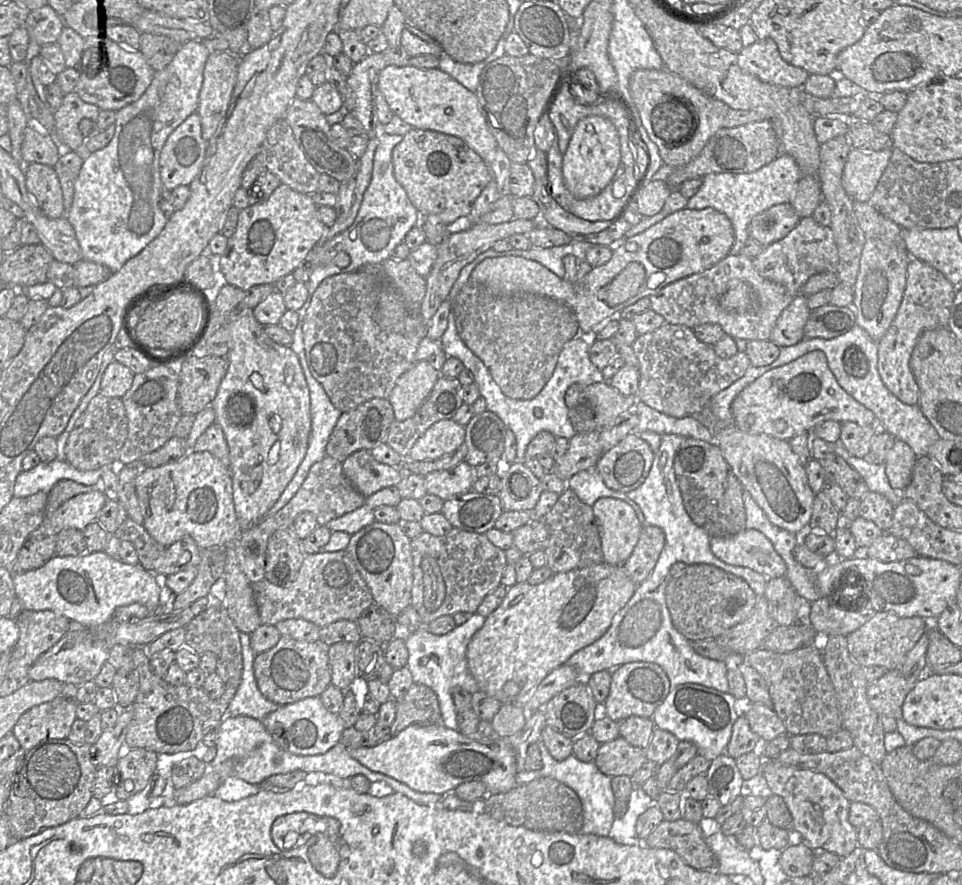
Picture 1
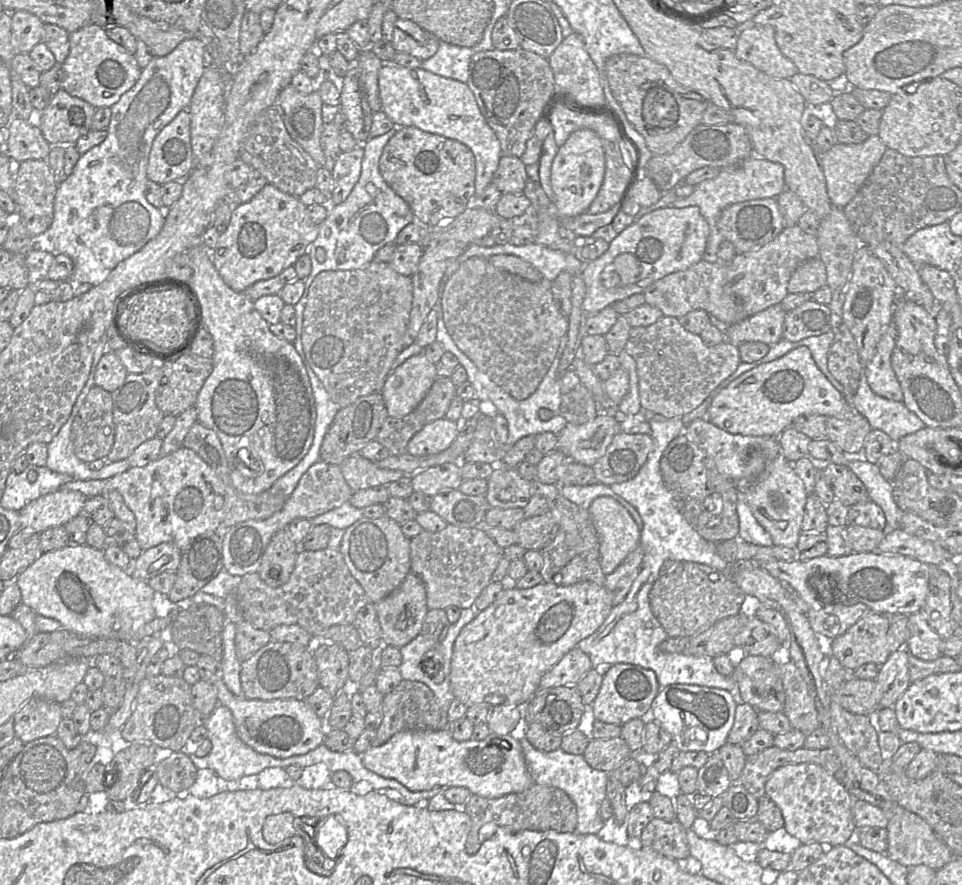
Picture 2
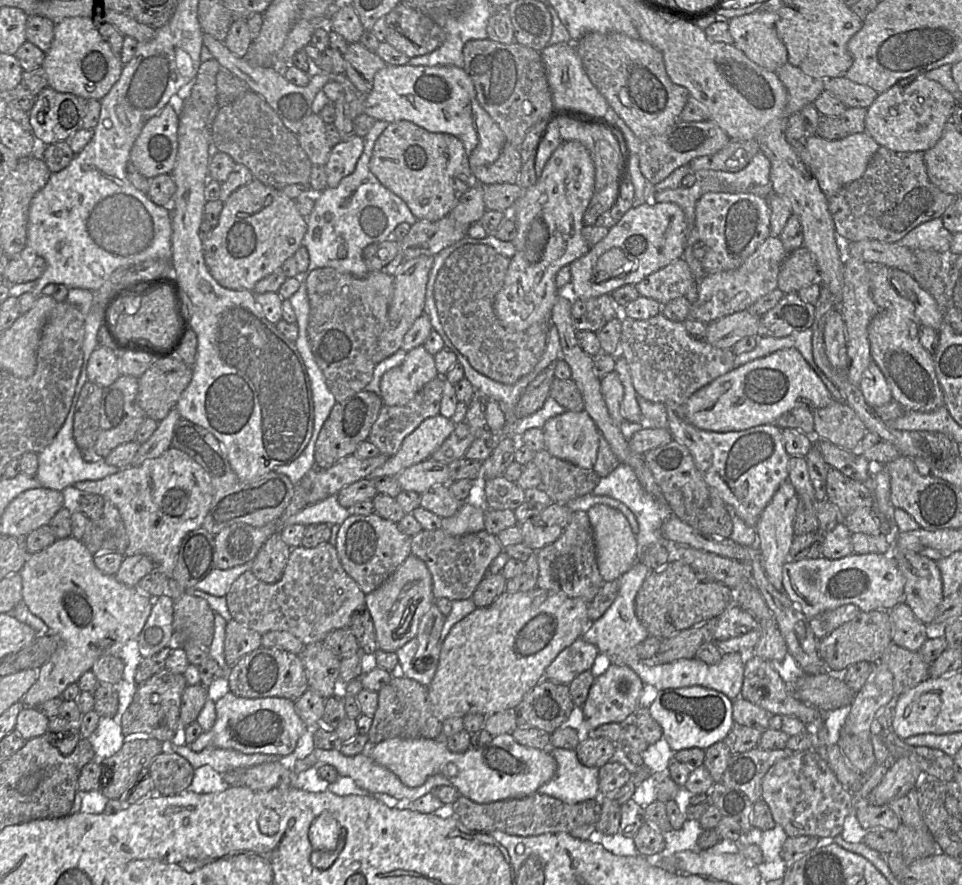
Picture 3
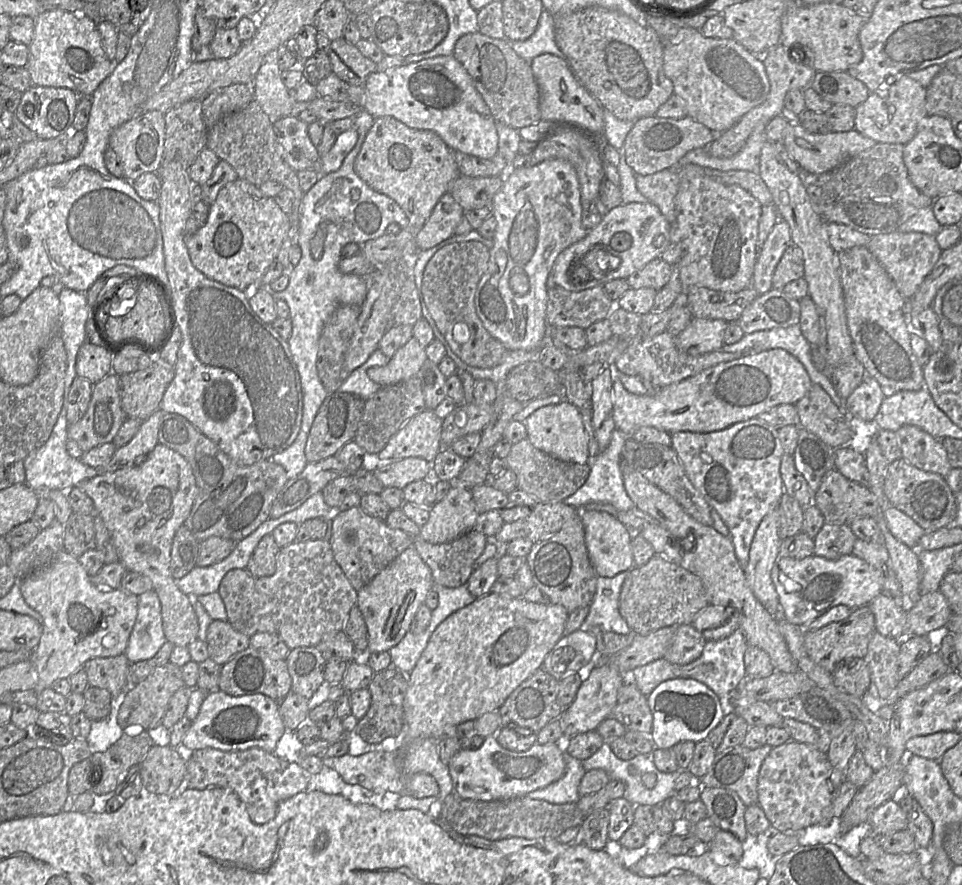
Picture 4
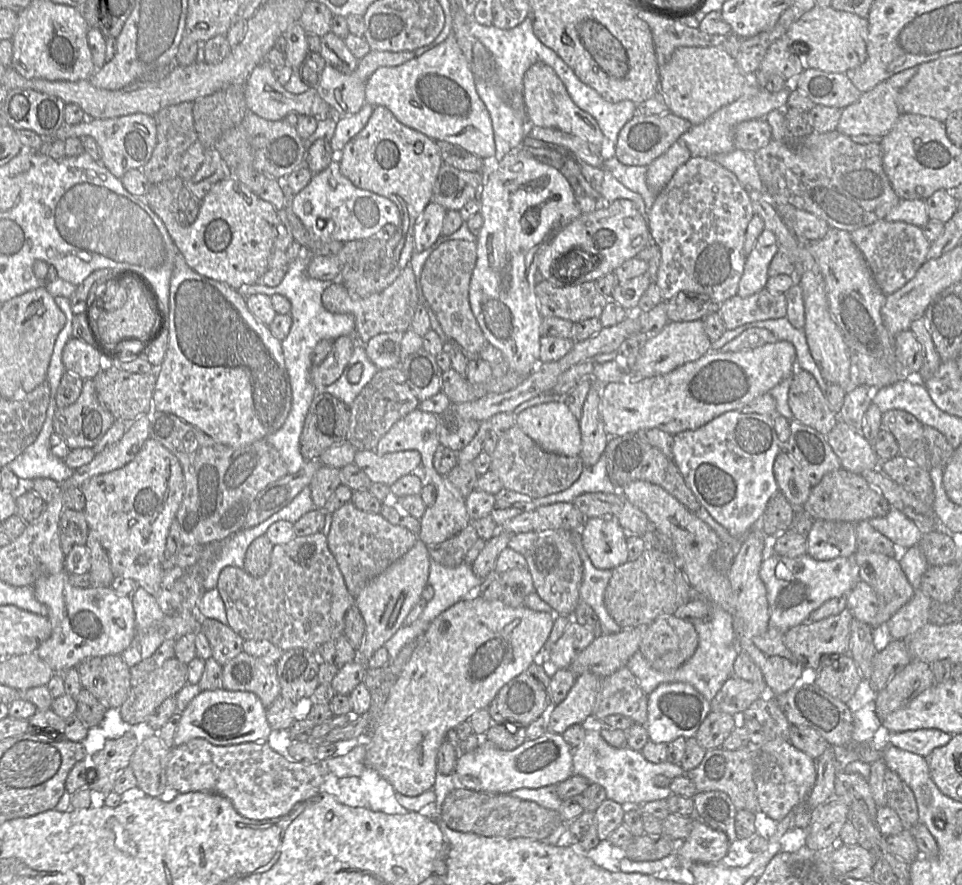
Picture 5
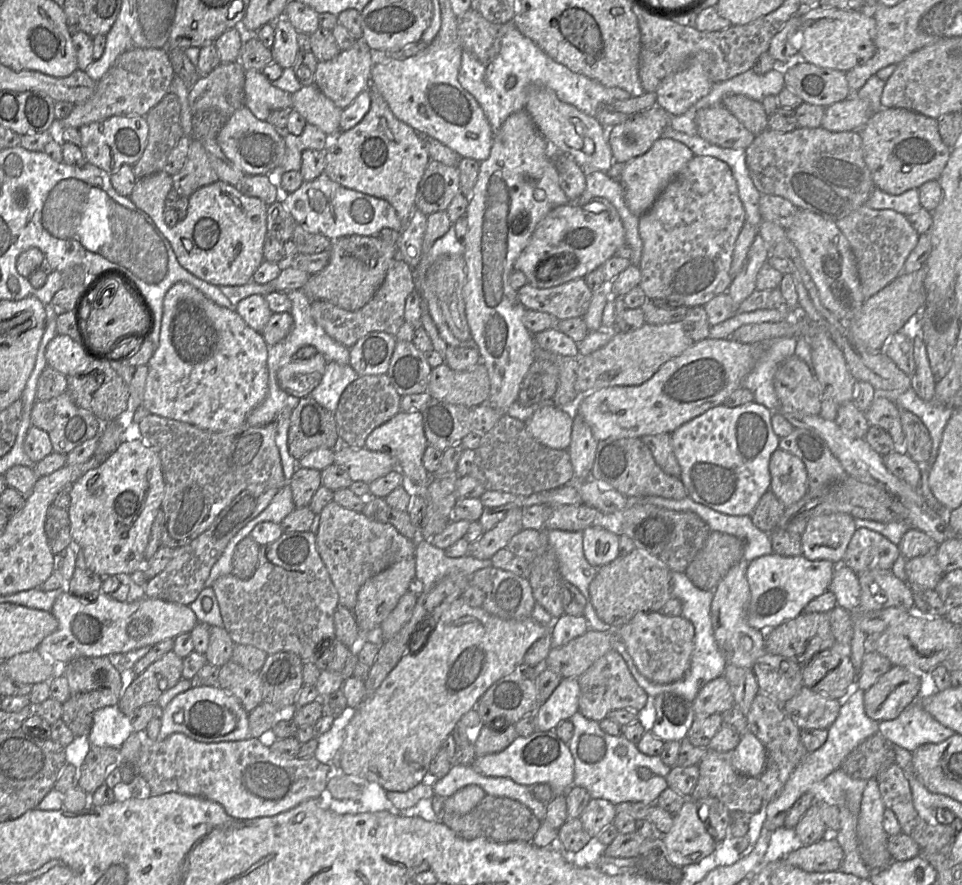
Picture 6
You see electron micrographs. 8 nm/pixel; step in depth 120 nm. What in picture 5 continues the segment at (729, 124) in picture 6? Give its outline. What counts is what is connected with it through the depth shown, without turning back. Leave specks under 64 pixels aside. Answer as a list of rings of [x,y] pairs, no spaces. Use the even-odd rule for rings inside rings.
[[[765,119],[744,121],[734,129],[734,146],[736,149],[757,151],[771,140],[771,128]]]

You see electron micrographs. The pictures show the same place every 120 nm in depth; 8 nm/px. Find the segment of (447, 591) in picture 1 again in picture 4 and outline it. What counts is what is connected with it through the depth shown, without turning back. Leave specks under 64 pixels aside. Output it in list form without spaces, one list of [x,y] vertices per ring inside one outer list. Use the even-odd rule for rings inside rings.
[[[475,529],[457,539],[442,544],[432,544],[420,535],[414,537],[413,546],[429,566],[435,584],[448,588],[466,585],[474,563],[483,553],[490,539]]]

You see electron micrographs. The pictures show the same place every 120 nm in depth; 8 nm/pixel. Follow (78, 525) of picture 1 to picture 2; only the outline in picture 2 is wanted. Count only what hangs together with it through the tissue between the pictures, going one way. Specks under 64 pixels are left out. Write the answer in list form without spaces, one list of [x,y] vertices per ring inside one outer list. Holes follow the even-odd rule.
[[[61,488],[41,496],[18,511],[21,530],[40,533],[52,527],[64,526],[83,513],[86,499],[81,492]]]

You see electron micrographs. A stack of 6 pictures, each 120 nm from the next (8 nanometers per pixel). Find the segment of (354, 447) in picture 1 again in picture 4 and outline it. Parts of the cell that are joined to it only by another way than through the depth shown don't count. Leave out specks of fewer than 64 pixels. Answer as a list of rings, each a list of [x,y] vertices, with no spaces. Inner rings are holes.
[[[329,393],[322,402],[310,428],[304,453],[308,463],[315,463],[334,456],[355,437],[364,409],[365,400],[350,394]]]

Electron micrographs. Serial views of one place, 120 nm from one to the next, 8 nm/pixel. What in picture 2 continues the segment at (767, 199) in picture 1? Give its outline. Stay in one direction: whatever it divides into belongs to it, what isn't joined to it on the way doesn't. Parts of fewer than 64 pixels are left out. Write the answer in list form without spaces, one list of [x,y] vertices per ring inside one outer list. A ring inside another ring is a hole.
[[[752,155],[743,160],[737,169],[723,169],[716,177],[702,181],[695,186],[690,196],[676,199],[669,207],[697,206],[710,229],[717,229],[720,214],[727,206],[755,199],[776,199],[785,190],[784,167],[780,163]]]

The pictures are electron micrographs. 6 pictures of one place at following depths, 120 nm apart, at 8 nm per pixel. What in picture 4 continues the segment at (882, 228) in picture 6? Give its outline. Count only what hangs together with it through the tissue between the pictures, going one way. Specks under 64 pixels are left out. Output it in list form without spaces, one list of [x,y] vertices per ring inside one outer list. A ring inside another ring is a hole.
[[[899,231],[871,236],[868,250],[882,265],[905,299],[912,297],[938,261],[942,249],[931,236],[922,232]]]

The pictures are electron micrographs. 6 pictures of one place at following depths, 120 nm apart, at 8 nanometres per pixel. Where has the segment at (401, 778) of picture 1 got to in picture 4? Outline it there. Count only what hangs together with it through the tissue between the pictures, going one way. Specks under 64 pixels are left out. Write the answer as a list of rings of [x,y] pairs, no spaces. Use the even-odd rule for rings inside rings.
[[[495,736],[486,737],[481,747],[476,750],[461,749],[450,759],[447,766],[454,785],[454,791],[464,799],[494,801],[524,797],[530,792],[545,788],[564,775],[566,770],[564,740],[561,744],[535,743],[526,751],[515,752],[503,748]]]

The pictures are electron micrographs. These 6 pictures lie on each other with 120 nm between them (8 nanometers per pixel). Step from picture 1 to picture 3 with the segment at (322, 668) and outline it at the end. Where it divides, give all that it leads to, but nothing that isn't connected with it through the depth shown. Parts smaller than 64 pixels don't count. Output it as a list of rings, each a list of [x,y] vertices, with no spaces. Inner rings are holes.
[[[259,647],[231,666],[225,677],[230,691],[245,698],[280,697],[295,701],[309,689],[305,669],[298,655],[278,648]]]

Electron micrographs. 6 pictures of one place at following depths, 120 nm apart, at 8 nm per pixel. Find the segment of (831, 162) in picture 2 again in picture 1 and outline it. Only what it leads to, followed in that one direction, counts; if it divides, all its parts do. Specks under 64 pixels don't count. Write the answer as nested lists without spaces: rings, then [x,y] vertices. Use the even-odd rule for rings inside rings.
[[[852,148],[848,154],[842,186],[853,201],[867,202],[874,192],[892,155],[892,149],[879,151]]]

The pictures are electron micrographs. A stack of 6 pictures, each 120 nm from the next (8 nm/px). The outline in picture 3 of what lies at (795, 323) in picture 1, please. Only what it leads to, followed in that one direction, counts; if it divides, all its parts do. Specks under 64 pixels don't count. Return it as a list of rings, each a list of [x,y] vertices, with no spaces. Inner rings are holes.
[[[744,310],[719,318],[707,324],[704,340],[717,348],[732,349],[743,337],[758,335],[760,317]]]

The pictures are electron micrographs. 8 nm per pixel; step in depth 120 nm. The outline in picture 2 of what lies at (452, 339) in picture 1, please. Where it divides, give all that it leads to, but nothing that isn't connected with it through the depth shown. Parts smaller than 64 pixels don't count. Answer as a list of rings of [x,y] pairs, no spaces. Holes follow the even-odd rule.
[[[438,303],[435,304],[432,310],[435,310],[437,313],[437,333],[436,333],[436,341],[444,348],[445,351],[452,353],[461,364],[462,367],[465,368],[467,373],[467,380],[472,384],[475,390],[475,398],[480,400],[482,403],[486,403],[486,405],[490,406],[490,410],[494,410],[496,412],[501,413],[508,422],[508,439],[505,444],[506,448],[512,447],[518,440],[527,436],[535,436],[539,433],[543,432],[552,432],[557,435],[565,426],[567,425],[567,421],[561,414],[561,379],[558,371],[559,360],[561,354],[563,352],[565,346],[565,337],[562,338],[558,351],[556,353],[555,359],[553,360],[548,372],[544,376],[543,380],[539,384],[537,390],[529,396],[525,400],[516,400],[511,395],[503,391],[497,384],[495,384],[486,374],[484,374],[479,368],[456,346],[452,338],[450,337],[442,315],[441,306]]]

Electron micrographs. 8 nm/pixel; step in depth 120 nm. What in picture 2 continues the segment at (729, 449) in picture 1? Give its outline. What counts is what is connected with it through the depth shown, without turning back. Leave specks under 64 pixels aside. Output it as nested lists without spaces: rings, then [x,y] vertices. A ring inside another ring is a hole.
[[[779,454],[755,479],[736,485],[740,498],[749,505],[758,523],[770,534],[773,545],[795,548],[803,533],[801,527],[808,493],[792,463]]]

